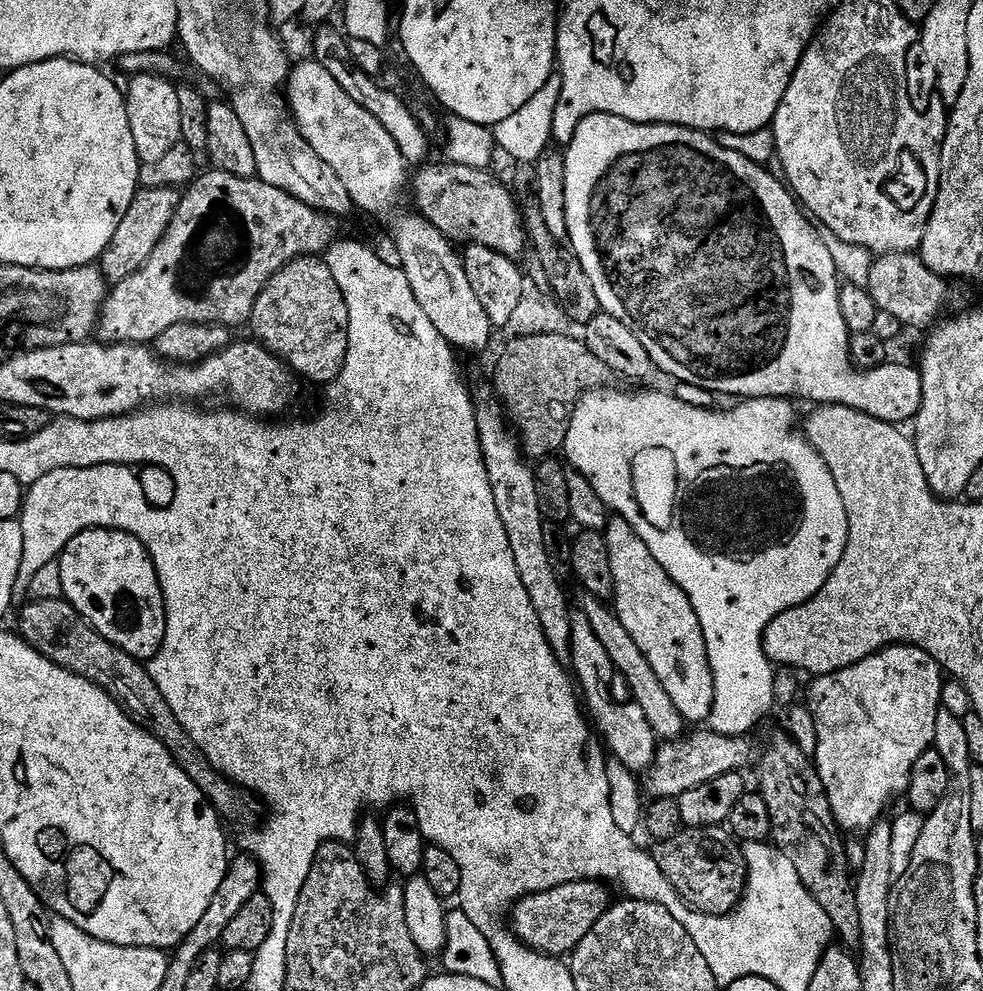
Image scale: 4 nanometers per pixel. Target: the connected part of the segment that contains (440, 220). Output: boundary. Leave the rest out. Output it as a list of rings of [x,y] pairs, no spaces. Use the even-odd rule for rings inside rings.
[[[447,162],[432,163],[425,163],[417,171],[421,172],[411,177],[410,196],[412,192],[412,200],[416,203],[415,211],[423,216],[426,222],[430,222],[430,226],[437,228],[444,237],[457,245],[477,244],[489,247],[490,250],[497,251],[500,255],[520,258],[524,252],[524,246],[526,247],[526,233],[522,208],[513,189],[507,183],[504,185],[502,181],[495,180],[490,174],[491,171],[483,168],[458,166]]]

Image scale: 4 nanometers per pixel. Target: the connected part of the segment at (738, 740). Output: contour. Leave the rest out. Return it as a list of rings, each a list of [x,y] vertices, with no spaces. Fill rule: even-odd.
[[[709,728],[695,729],[694,733],[687,733],[674,740],[663,741],[656,750],[654,762],[644,774],[642,786],[649,797],[655,799],[679,798],[687,790],[692,790],[700,786],[703,782],[708,782],[711,778],[721,777],[722,774],[743,771],[744,766],[753,759],[751,739],[748,736],[720,735]]]

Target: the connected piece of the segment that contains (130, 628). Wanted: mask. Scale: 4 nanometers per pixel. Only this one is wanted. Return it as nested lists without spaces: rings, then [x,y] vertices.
[[[91,528],[73,538],[60,553],[58,561],[61,566],[63,599],[74,605],[92,628],[98,630],[98,634],[105,636],[111,644],[126,650],[126,654],[135,660],[153,660],[166,638],[166,610],[160,579],[146,546],[142,546],[136,536],[113,528]]]

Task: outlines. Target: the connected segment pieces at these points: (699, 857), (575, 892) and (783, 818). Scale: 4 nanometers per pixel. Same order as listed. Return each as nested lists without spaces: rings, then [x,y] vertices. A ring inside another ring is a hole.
[[[685,827],[668,841],[657,843],[651,853],[670,886],[674,886],[680,897],[697,912],[724,916],[734,911],[744,896],[744,888],[748,885],[748,863],[743,847],[727,827]]]
[[[575,880],[555,884],[553,888],[532,890],[510,908],[510,931],[528,948],[542,955],[557,958],[567,957],[582,938],[596,925],[598,918],[608,911],[609,889],[599,880]]]
[[[780,732],[755,761],[758,793],[766,802],[772,827],[771,843],[798,870],[802,886],[810,890],[810,898],[826,910],[835,939],[845,949],[859,949],[862,930],[858,923],[858,898],[854,883],[854,869],[848,862],[845,837],[836,827],[830,802],[815,763],[787,733]]]

